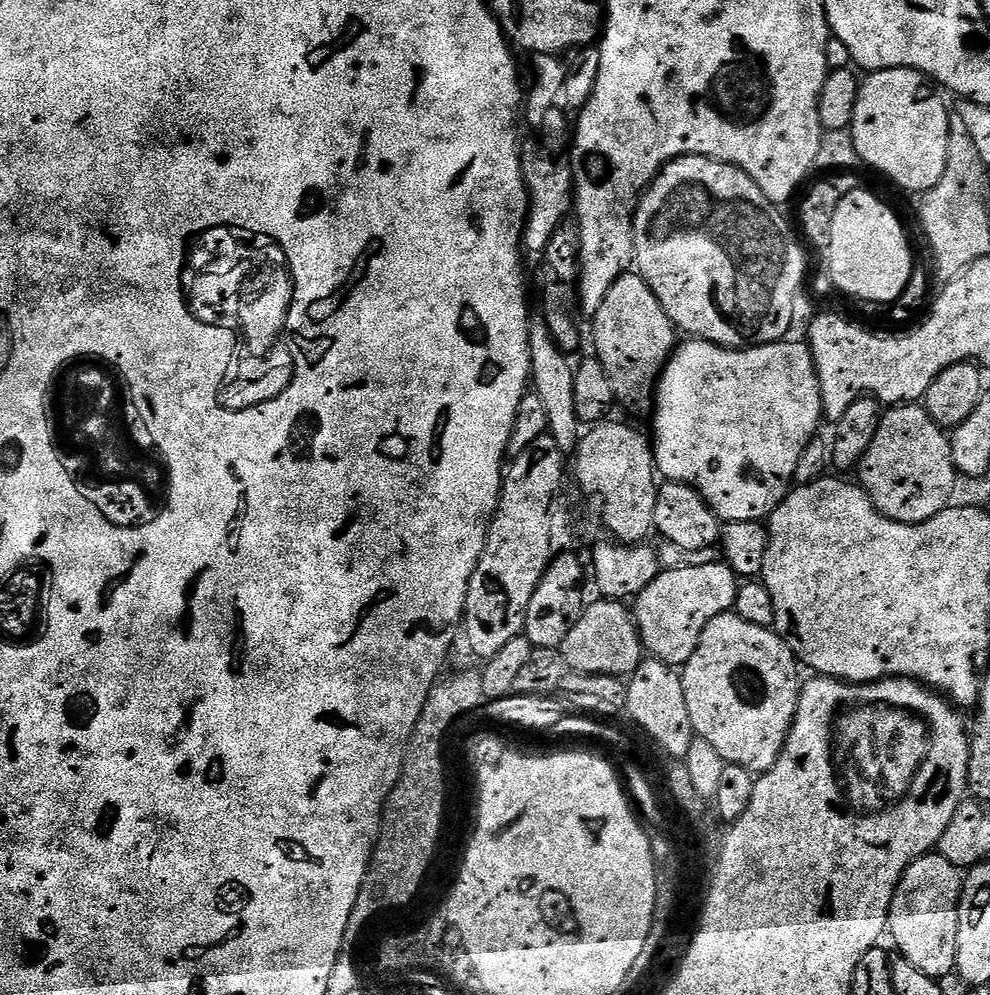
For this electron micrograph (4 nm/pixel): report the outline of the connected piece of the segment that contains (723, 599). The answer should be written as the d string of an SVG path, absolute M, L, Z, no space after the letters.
M722 562L688 564L685 568L661 571L634 600L636 620L640 623L640 632L644 635L645 646L648 647L647 655L668 662L671 661L671 656L678 655L680 651L683 653L684 643L693 639L694 629L697 627L696 619L700 615L704 615L704 618L721 615L731 605L737 589L737 577Z

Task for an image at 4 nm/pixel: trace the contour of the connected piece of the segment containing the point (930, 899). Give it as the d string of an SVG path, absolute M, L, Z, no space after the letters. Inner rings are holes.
M917 858L908 864L900 873L891 889L892 901L888 904L888 936L897 948L899 959L905 960L922 974L933 978L939 977L949 967L950 945L948 943L948 929L950 920L944 917L944 904L940 899L944 896L944 884L940 881L940 868L932 858Z

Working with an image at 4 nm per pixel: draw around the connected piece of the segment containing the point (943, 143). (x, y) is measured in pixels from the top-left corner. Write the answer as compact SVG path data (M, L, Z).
M909 68L865 75L856 93L850 123L857 157L898 187L916 194L928 191L930 181L942 172L950 131L949 109L928 87L924 73Z

